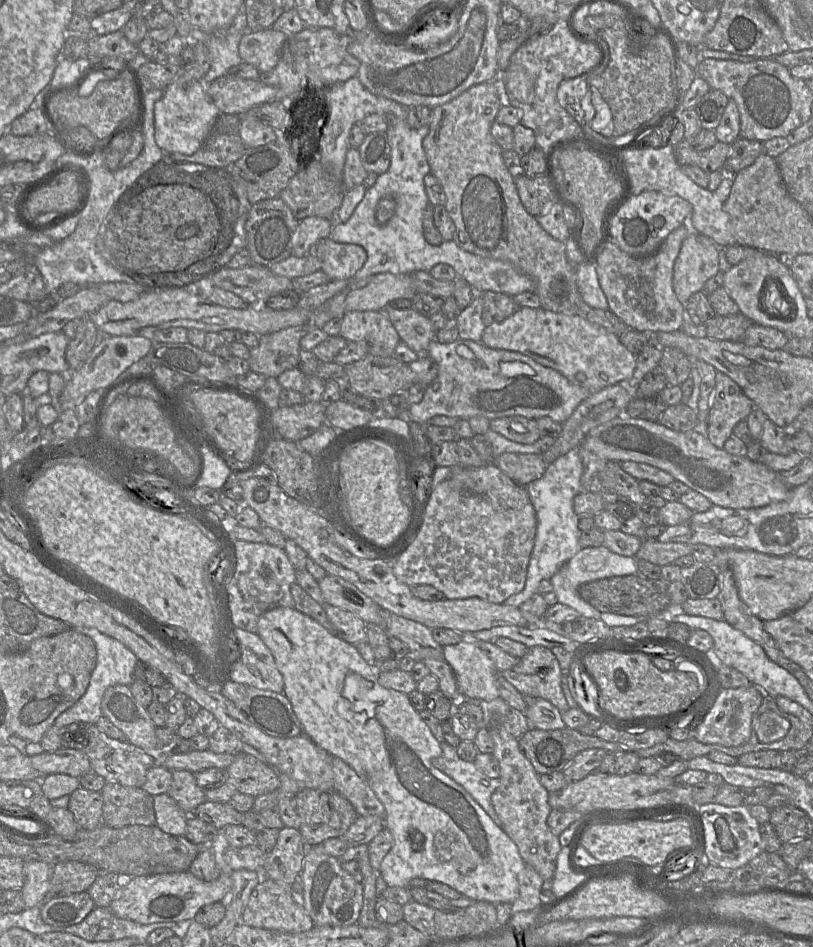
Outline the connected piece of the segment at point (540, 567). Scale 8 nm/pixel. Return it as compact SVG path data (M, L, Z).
M572 449L551 463L543 476L526 486L536 513L536 535L530 556L526 583L522 591L507 598L503 603L519 607L536 593L543 579L550 579L561 566L566 564L580 549L578 515L573 509L574 497L583 489L581 475L583 465L578 449Z

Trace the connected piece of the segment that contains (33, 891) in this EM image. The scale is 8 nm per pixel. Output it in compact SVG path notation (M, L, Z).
M24 861L24 885L21 893L25 908L42 904L50 879L51 865L43 861Z

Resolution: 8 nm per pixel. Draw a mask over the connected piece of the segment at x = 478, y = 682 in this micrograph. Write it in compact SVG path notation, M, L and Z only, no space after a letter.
M463 634L461 642L443 646L442 652L463 697L487 701L500 697L497 687L500 672L476 641Z

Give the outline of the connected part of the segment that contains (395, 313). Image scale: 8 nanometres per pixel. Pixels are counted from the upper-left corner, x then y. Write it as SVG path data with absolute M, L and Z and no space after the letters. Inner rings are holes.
M386 307L384 312L397 331L401 342L418 355L427 353L430 343L435 339L435 331L429 318L413 308L397 310Z

